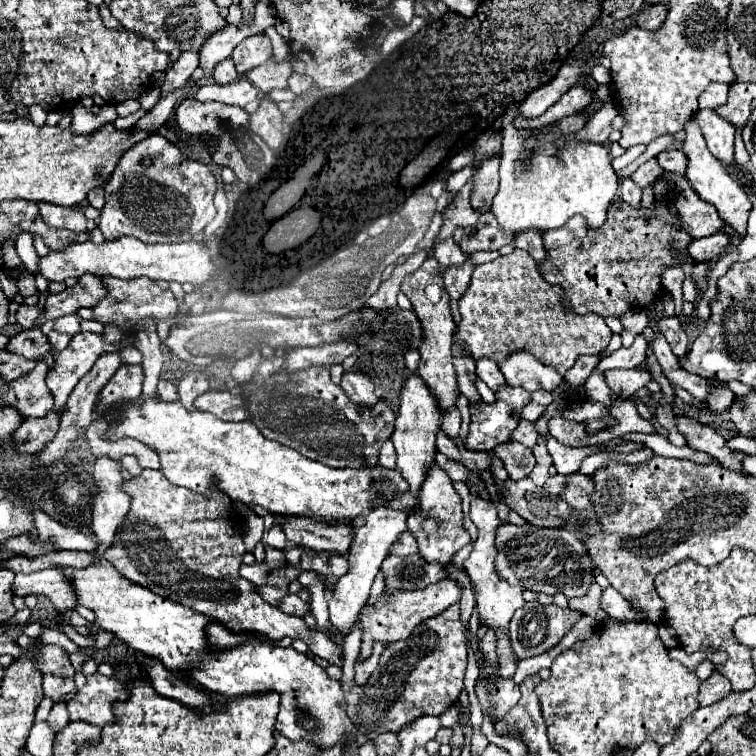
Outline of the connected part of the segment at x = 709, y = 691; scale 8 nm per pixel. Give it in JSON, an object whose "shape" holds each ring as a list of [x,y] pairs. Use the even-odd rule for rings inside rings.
{"shape":[[[714,672],[708,680],[704,680],[700,684],[700,696],[698,696],[698,702],[700,706],[710,706],[712,702],[720,702],[720,698],[726,698],[730,694],[730,682],[720,676],[718,672]]]}

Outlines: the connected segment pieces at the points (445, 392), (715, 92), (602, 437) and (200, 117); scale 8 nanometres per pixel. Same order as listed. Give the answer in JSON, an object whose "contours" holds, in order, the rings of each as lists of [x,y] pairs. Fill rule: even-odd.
{"contours":[[[[426,258],[424,264],[408,274],[402,282],[402,292],[408,296],[408,300],[414,306],[416,316],[420,318],[420,324],[424,326],[424,342],[420,344],[420,376],[426,380],[430,386],[432,394],[438,398],[440,408],[444,410],[444,420],[442,420],[442,430],[450,438],[458,438],[460,434],[460,412],[456,408],[456,396],[458,396],[458,384],[456,384],[456,372],[452,366],[452,356],[450,356],[450,346],[452,346],[452,332],[454,332],[454,320],[450,316],[450,304],[448,304],[448,294],[443,285],[442,278],[436,274],[438,270],[438,260],[436,258]]],[[[712,82],[708,88],[700,94],[698,98],[698,108],[716,108],[726,102],[728,96],[728,84],[722,82]]],[[[618,398],[612,406],[610,406],[610,416],[614,416],[618,420],[618,424],[610,430],[598,432],[594,436],[590,436],[586,441],[582,442],[579,447],[606,444],[610,442],[612,438],[618,438],[622,434],[628,434],[628,432],[644,432],[644,434],[654,434],[656,428],[652,426],[652,422],[644,420],[638,410],[636,410],[636,404],[634,400],[624,400],[624,398]]],[[[186,98],[176,108],[176,122],[178,122],[178,128],[182,132],[186,132],[188,136],[194,136],[194,138],[198,138],[202,134],[214,136],[218,142],[210,150],[214,162],[220,166],[232,168],[236,178],[248,186],[254,186],[256,182],[260,182],[274,166],[272,150],[262,142],[260,136],[252,134],[250,116],[240,106],[226,106],[220,102],[198,102],[198,100]]]]}

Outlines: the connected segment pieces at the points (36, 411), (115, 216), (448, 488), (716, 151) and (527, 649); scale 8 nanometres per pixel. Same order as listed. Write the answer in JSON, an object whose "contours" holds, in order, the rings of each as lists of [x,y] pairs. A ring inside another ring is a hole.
{"contours":[[[[44,362],[36,363],[30,376],[18,378],[12,388],[18,396],[18,412],[22,416],[46,416],[54,408],[53,396],[46,386],[46,375],[48,368]]],[[[152,134],[146,140],[138,142],[134,148],[124,154],[116,166],[116,170],[110,176],[110,182],[106,184],[106,204],[102,208],[102,218],[100,218],[100,230],[106,240],[116,240],[120,236],[134,236],[144,242],[162,242],[162,244],[172,244],[172,242],[186,242],[194,234],[202,232],[206,224],[216,216],[214,208],[214,192],[216,192],[216,178],[208,170],[208,166],[194,162],[186,158],[180,148],[172,146],[166,138]],[[150,156],[152,164],[142,166],[140,158]]],[[[436,462],[428,468],[428,474],[426,474],[426,480],[422,482],[418,498],[420,498],[422,510],[408,518],[408,530],[416,536],[418,546],[420,546],[420,554],[428,562],[440,562],[446,566],[452,560],[452,556],[462,546],[466,546],[470,542],[470,534],[462,528],[464,514],[462,514],[460,496],[456,494],[448,474]],[[436,520],[442,520],[442,524],[438,524]]],[[[700,110],[694,118],[704,132],[708,150],[724,166],[732,164],[734,162],[734,126],[728,120],[714,114],[712,110]]],[[[526,602],[520,610],[516,610],[512,622],[510,622],[510,638],[512,638],[512,648],[518,660],[540,656],[554,648],[564,634],[582,618],[580,612],[576,610],[560,610],[558,606],[542,606],[538,602]]]]}

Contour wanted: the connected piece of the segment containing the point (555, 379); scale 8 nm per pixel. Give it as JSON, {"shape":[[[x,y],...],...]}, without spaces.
{"shape":[[[526,350],[510,354],[500,364],[500,372],[504,374],[504,378],[510,386],[522,386],[530,392],[540,390],[540,388],[554,392],[562,384],[562,376],[556,370],[552,370],[552,366],[540,364]]]}

